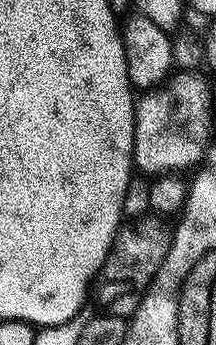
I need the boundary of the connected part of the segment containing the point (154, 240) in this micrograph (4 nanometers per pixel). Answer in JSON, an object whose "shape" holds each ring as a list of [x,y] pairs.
{"shape":[[[141,216],[119,225],[118,233],[113,235],[108,256],[97,267],[92,283],[92,298],[110,312],[126,312],[137,303],[146,286],[156,276],[160,260],[170,247],[171,227],[165,226],[158,216]]]}

